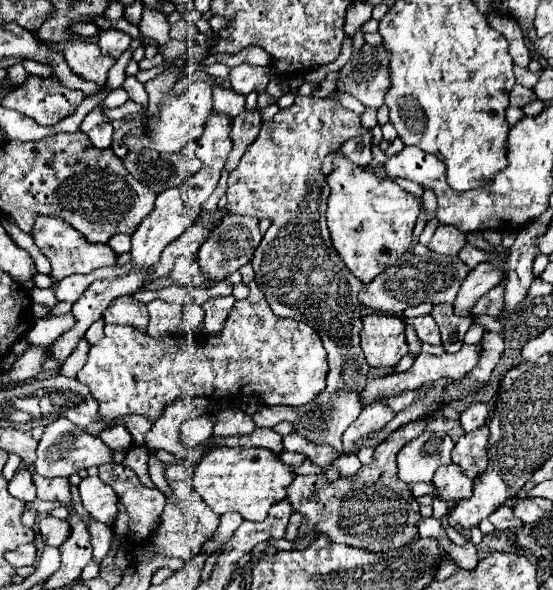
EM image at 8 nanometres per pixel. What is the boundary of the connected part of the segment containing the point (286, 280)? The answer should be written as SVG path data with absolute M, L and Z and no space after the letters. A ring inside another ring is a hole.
M298 96L296 104L290 108L280 110L274 120L264 122L258 138L248 146L244 152L238 168L230 172L228 180L228 210L232 214L254 214L254 218L270 218L272 226L264 234L260 246L254 252L252 266L256 274L256 284L262 288L262 294L266 296L272 312L276 316L294 318L302 322L310 322L310 326L320 334L322 344L328 352L328 364L330 364L330 378L328 386L322 394L318 394L310 404L304 406L260 406L258 412L252 416L252 420L258 426L274 426L278 422L288 422L294 426L294 432L308 438L314 444L332 444L334 450L342 450L342 432L358 418L362 412L362 388L368 380L370 366L366 364L360 348L360 330L362 330L362 314L360 314L360 302L358 292L364 288L360 280L356 280L348 268L344 266L342 258L332 246L330 232L326 226L326 200L328 200L328 184L326 176L322 172L322 160L340 150L346 140L352 136L368 134L368 130L362 126L362 120L356 112L350 112L342 108L338 102L330 98L316 98L316 96Z

